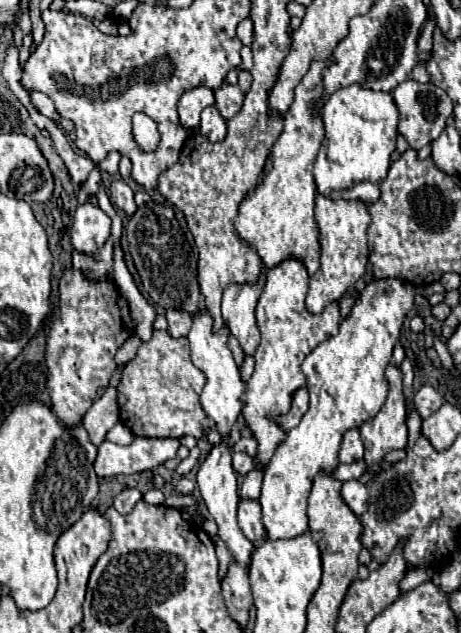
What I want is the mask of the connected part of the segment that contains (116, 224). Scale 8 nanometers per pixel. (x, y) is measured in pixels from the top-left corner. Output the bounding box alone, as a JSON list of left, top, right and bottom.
[73,182,123,279]

